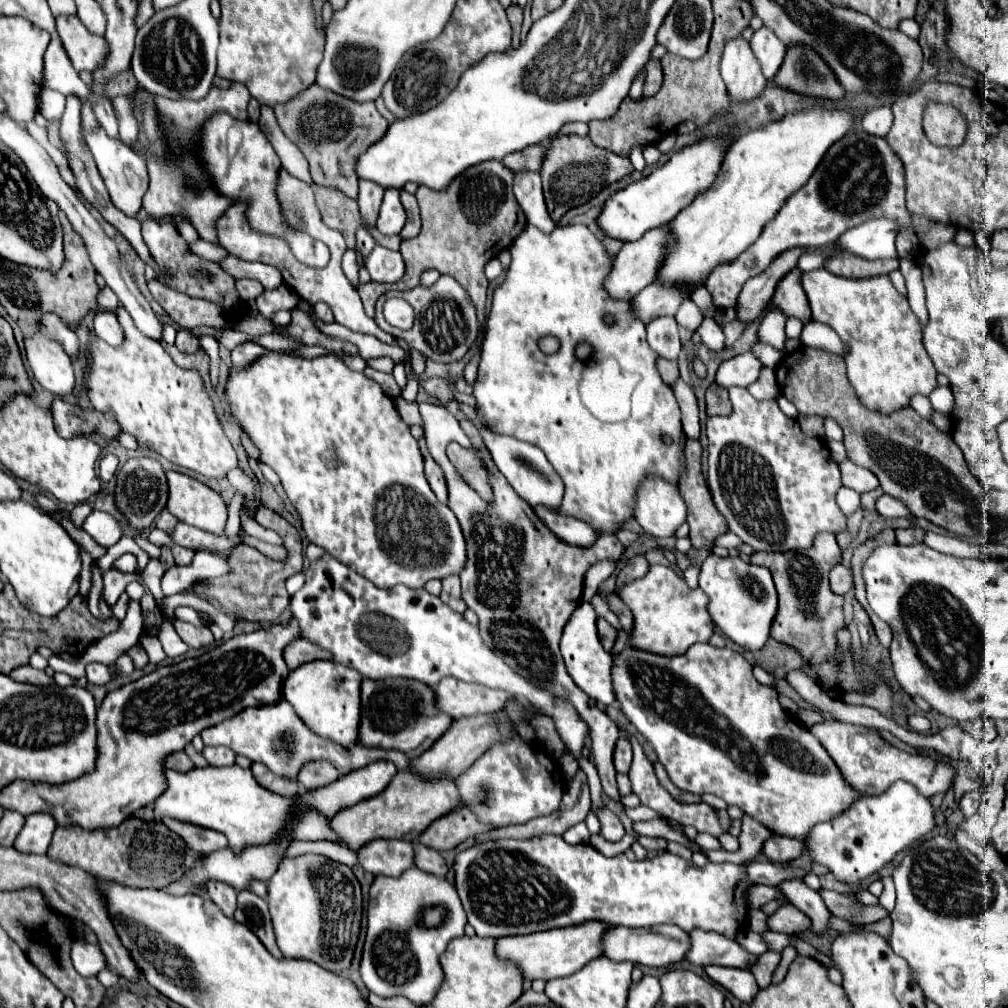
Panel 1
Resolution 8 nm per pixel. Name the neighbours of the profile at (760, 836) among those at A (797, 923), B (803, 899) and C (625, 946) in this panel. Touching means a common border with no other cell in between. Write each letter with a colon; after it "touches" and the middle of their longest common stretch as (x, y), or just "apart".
A: apart
B: apart
C: apart

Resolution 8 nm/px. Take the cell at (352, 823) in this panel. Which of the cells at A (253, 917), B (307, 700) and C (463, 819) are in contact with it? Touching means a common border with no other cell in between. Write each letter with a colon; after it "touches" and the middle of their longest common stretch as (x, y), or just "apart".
A: apart
B: apart
C: touches (437, 819)

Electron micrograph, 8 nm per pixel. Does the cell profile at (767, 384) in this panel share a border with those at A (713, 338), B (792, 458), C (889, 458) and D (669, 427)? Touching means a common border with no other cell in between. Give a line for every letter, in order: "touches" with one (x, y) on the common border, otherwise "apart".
A: apart
B: touches (756, 398)
C: touches (776, 380)
D: apart

